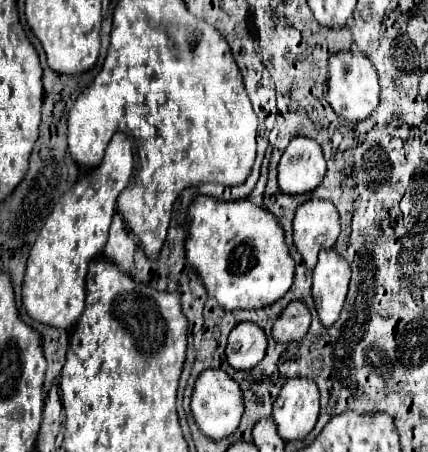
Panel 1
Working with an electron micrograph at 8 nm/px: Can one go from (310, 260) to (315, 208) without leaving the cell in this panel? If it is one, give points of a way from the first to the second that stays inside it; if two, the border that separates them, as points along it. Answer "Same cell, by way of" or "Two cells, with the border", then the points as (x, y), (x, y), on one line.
Same cell, by way of (309, 234)

